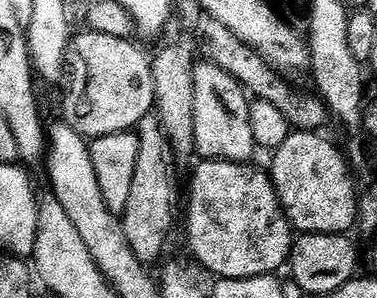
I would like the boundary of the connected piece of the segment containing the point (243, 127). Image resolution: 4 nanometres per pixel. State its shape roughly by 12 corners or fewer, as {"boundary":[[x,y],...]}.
{"boundary":[[216,61],[194,70],[202,159],[257,152],[248,93]]}

